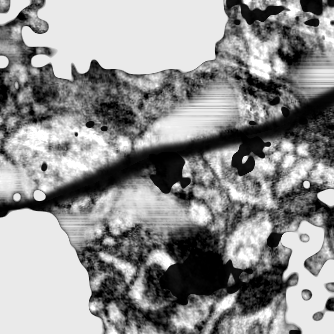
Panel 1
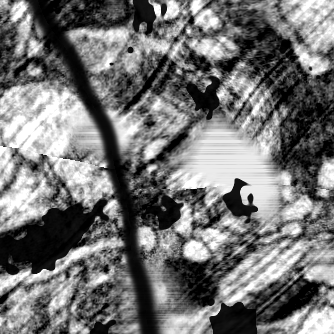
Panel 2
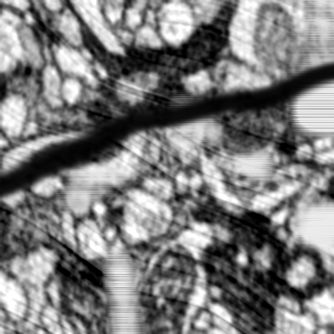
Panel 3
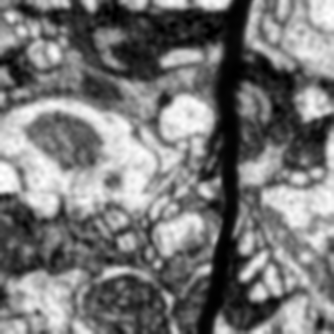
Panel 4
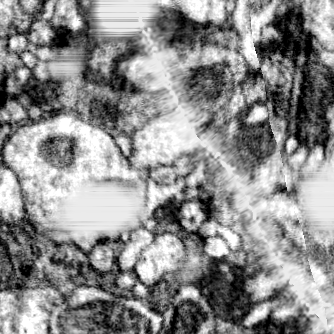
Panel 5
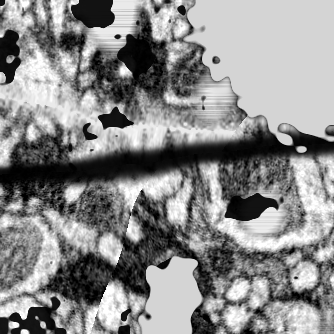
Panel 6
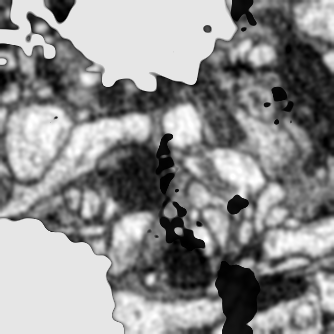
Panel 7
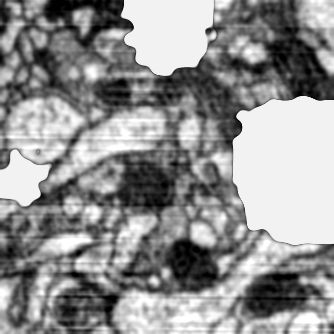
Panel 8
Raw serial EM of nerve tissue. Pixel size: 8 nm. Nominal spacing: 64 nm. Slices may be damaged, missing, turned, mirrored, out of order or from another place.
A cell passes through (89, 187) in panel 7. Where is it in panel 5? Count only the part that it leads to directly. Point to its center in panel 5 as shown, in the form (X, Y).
(102, 259)

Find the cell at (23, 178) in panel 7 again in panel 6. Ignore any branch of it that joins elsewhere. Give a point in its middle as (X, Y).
(259, 168)

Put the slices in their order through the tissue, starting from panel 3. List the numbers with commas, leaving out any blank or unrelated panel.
3, 6, 4, 5, 1, 2, 8, 7

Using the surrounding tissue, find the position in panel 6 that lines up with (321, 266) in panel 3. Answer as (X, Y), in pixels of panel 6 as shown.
(48, 39)

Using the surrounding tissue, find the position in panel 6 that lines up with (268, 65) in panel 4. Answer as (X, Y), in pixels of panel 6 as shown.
(7, 195)

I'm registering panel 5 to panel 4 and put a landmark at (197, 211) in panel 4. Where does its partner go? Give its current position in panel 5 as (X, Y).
(178, 236)

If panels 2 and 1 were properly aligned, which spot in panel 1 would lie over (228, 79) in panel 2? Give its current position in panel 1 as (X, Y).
(263, 102)

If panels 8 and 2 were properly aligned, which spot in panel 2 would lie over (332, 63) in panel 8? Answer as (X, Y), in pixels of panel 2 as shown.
(307, 58)

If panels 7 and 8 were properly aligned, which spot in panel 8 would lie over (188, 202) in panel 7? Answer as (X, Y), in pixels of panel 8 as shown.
(187, 205)

